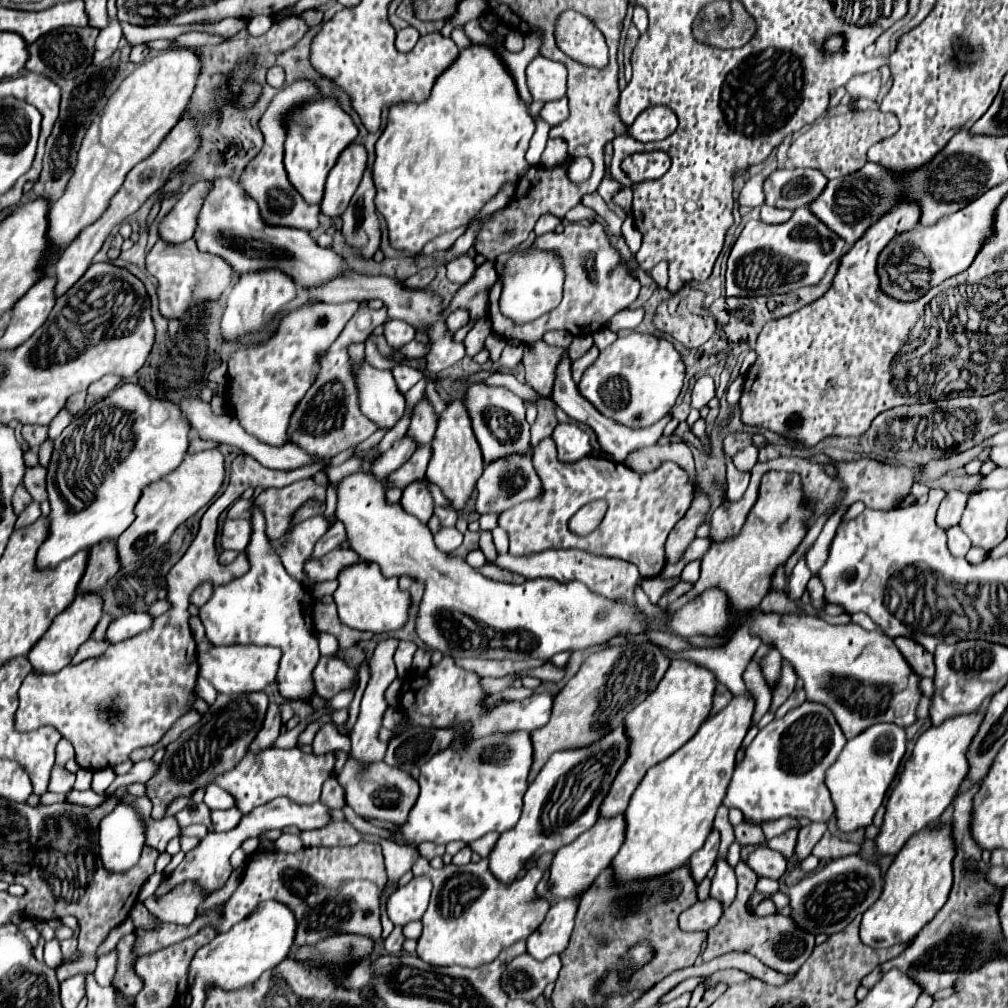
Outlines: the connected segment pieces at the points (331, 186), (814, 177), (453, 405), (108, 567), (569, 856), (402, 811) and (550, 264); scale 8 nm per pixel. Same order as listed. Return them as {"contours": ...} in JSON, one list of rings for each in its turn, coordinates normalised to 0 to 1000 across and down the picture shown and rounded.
{"contours":[[[[348,142],[336,154],[332,166],[326,170],[322,195],[318,199],[318,209],[326,215],[334,215],[346,203],[352,188],[356,186],[358,174],[364,164],[364,150],[358,142]]],[[[771,168],[757,184],[759,201],[771,207],[791,207],[805,201],[816,189],[818,182],[818,174],[814,174],[811,168]]],[[[455,396],[447,398],[443,408],[438,412],[438,418],[434,420],[434,428],[428,438],[428,443],[430,443],[430,451],[428,451],[422,473],[424,473],[424,477],[432,479],[438,485],[438,489],[441,491],[441,495],[445,499],[445,505],[455,507],[461,503],[461,499],[467,493],[471,479],[479,467],[477,443],[469,432],[463,406],[459,404],[459,400]]],[[[96,539],[88,547],[84,568],[78,576],[78,588],[98,588],[106,576],[118,566],[118,557],[114,549],[114,539]]],[[[612,809],[608,813],[594,813],[584,824],[580,824],[580,828],[576,828],[576,832],[557,840],[557,844],[553,844],[549,850],[547,870],[543,874],[547,888],[551,892],[576,890],[576,886],[588,876],[588,872],[592,872],[592,868],[606,858],[608,850],[618,838],[618,832],[620,832],[620,811]]],[[[348,753],[344,755],[344,759],[340,761],[340,765],[336,767],[334,775],[338,777],[338,781],[342,783],[342,795],[344,799],[356,809],[356,811],[366,811],[366,813],[376,813],[376,814],[384,814],[384,816],[402,816],[408,801],[414,795],[416,789],[416,777],[402,765],[394,763],[394,761],[386,761],[384,757],[370,757],[370,761],[364,761],[362,765],[358,765],[358,761],[354,761],[352,757],[348,757]]],[[[523,245],[521,249],[511,249],[501,267],[495,271],[495,281],[499,283],[495,307],[497,311],[507,316],[511,322],[521,322],[547,307],[551,307],[559,297],[559,281],[561,281],[561,267],[559,259],[551,249],[541,249],[533,245]]]]}

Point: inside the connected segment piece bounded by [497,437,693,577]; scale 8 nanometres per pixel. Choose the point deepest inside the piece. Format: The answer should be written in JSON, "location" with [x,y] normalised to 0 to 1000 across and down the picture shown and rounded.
{"location":[638,505]}

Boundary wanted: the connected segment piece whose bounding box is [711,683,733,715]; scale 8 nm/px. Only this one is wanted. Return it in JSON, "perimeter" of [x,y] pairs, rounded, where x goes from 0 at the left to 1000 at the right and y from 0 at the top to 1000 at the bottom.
{"perimeter":[[[711,678],[711,684],[709,684],[709,689],[707,689],[705,709],[709,709],[709,707],[713,707],[715,703],[719,703],[725,693],[727,693],[727,688],[725,688],[717,678]]]}

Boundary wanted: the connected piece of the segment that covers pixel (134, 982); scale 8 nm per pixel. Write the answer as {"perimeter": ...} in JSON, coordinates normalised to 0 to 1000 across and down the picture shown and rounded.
{"perimeter":[[[128,926],[116,936],[118,959],[116,959],[116,967],[112,971],[112,979],[118,979],[128,989],[134,989],[136,983],[140,981],[140,971],[132,963],[132,947],[130,947],[132,932],[134,932],[134,928]]]}

